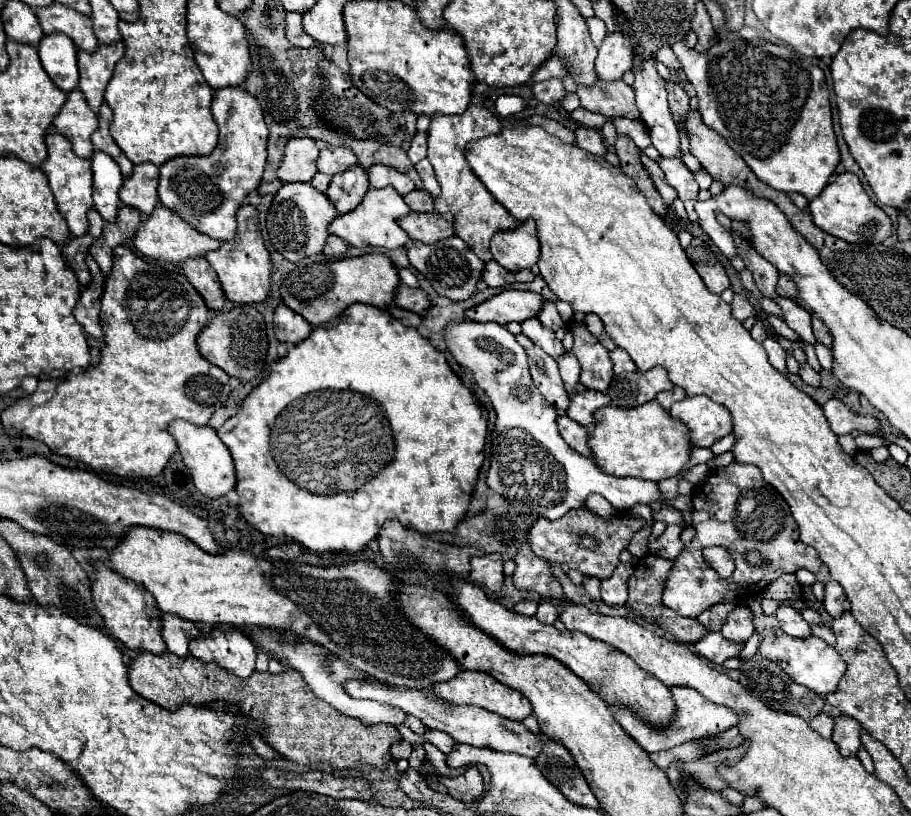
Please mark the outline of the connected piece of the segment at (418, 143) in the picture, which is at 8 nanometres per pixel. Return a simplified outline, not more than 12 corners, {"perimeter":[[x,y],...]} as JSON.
{"perimeter":[[416,134],[408,156],[418,164],[426,156],[426,134]]}

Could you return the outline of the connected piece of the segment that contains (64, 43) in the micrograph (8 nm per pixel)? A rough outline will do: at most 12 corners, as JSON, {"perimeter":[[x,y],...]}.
{"perimeter":[[64,34],[38,44],[44,70],[60,90],[78,88],[78,50]]}

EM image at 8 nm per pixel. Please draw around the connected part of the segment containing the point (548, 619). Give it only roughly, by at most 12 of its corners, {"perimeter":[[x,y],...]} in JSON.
{"perimeter":[[542,602],[536,618],[544,624],[554,624],[558,618],[556,606]]}

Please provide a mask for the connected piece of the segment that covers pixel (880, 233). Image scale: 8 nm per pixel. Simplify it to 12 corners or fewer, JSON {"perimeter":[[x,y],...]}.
{"perimeter":[[852,172],[810,200],[814,224],[852,244],[892,236]]}

